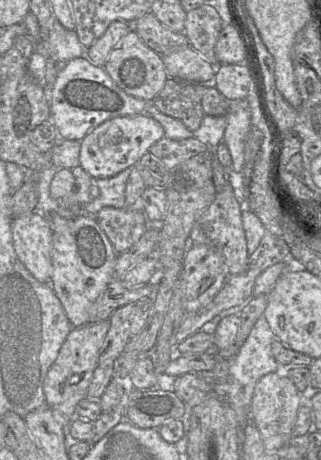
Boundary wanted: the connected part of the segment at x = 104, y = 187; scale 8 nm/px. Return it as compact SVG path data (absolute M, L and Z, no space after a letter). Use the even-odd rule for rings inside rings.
M132 168L109 178L94 179L90 194L93 200L83 207L84 216L92 216L102 208L125 207L125 188Z

